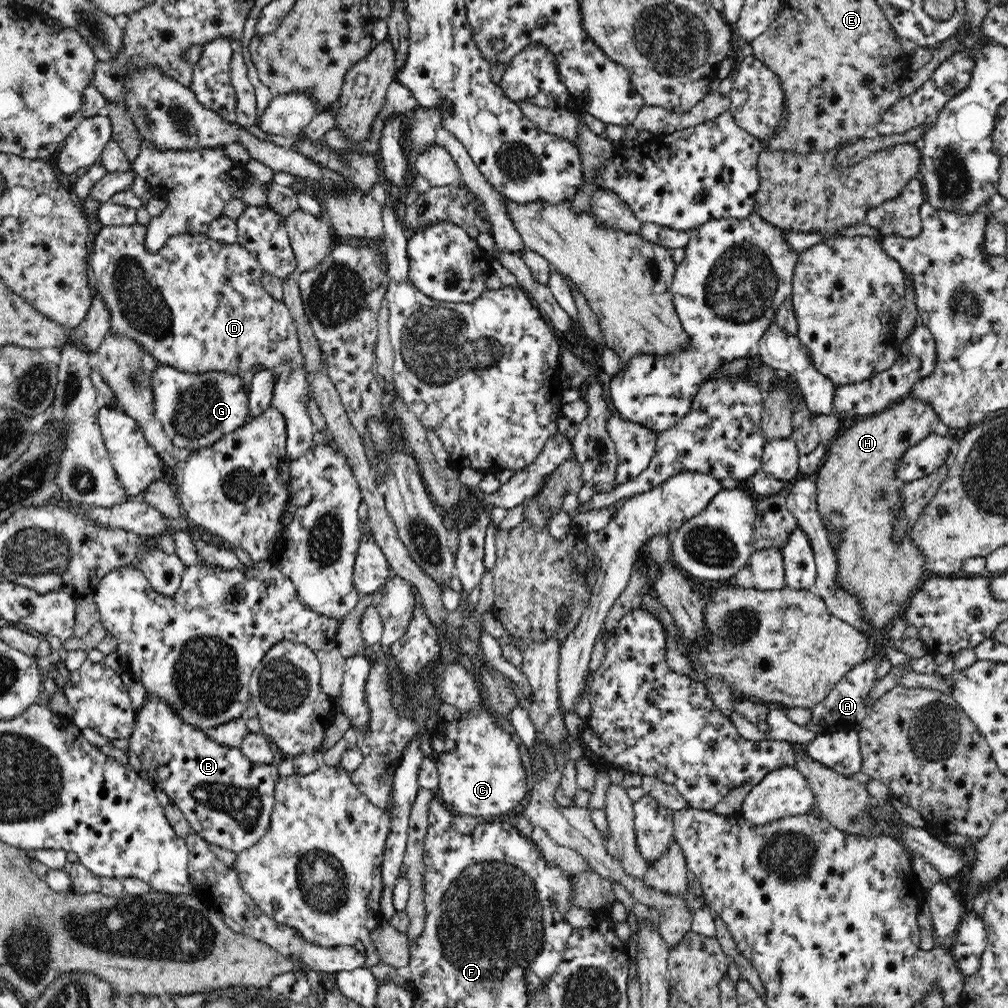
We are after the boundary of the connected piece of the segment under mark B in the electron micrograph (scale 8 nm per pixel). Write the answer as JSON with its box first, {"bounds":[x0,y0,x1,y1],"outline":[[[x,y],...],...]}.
{"bounds":[128,693,281,854],"outline":[[[158,693],[145,694],[128,740],[128,766],[156,791],[166,792],[169,802],[184,813],[193,834],[236,854],[266,836],[276,806],[276,782],[281,778],[276,764],[253,762],[240,747],[216,743],[204,729],[186,723]]]}

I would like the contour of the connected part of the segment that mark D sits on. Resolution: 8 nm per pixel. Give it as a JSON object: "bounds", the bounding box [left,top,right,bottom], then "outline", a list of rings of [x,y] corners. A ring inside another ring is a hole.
{"bounds":[89,222,315,461],"outline":[[[138,222],[130,226],[122,225],[102,225],[99,232],[94,236],[92,242],[92,249],[89,255],[89,268],[90,268],[90,284],[96,287],[99,294],[102,294],[110,315],[112,315],[112,328],[111,331],[118,332],[122,335],[132,337],[146,347],[160,364],[171,366],[180,372],[190,372],[192,374],[204,374],[204,372],[223,372],[230,376],[242,376],[246,372],[262,372],[262,370],[271,370],[273,376],[273,391],[271,396],[271,406],[283,416],[287,432],[287,455],[293,461],[300,456],[304,456],[314,444],[315,428],[310,419],[310,400],[313,399],[313,392],[311,388],[311,378],[309,372],[304,366],[304,353],[300,348],[300,337],[298,337],[298,327],[296,321],[282,300],[276,300],[266,293],[262,285],[262,276],[265,270],[260,265],[260,261],[248,252],[244,246],[240,246],[237,242],[226,244],[219,240],[214,240],[208,233],[180,233],[168,237],[164,246],[159,252],[148,252],[144,248],[144,238],[146,234],[146,225]]]}

